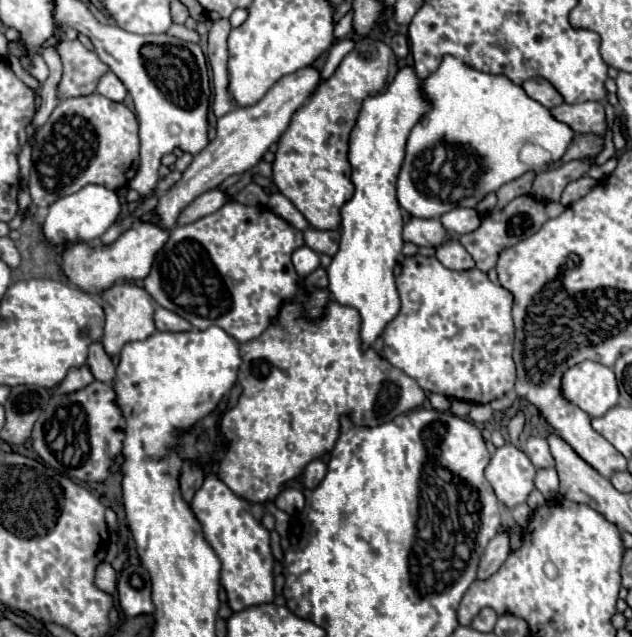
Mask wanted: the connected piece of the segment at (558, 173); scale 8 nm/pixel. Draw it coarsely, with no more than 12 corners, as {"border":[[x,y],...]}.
{"border":[[569,161],[537,173],[531,195],[559,201],[565,185],[583,177],[591,163]]}

